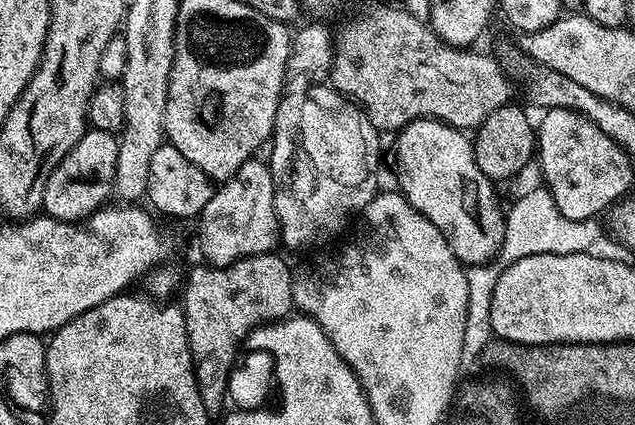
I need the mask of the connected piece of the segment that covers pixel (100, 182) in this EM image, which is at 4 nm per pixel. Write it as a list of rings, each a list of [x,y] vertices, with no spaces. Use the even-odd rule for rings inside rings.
[[[88,129],[47,178],[42,205],[46,217],[62,222],[77,222],[100,209],[108,201],[106,198],[112,197],[115,189],[118,151],[119,140],[116,135],[104,130]]]

